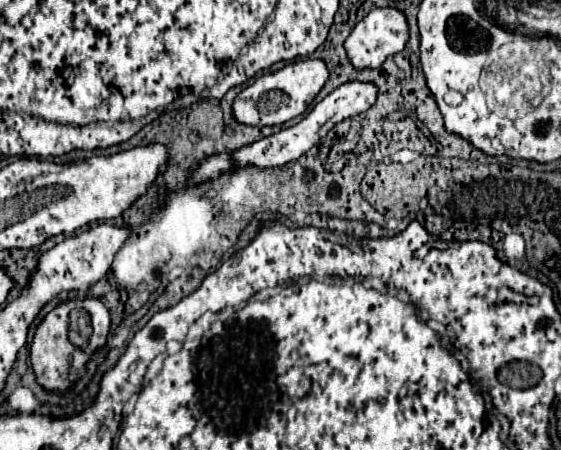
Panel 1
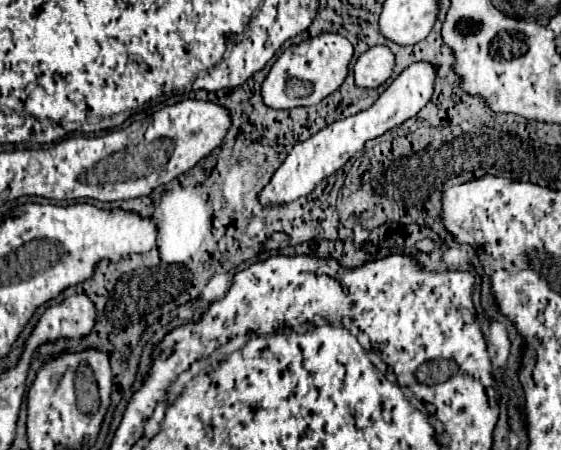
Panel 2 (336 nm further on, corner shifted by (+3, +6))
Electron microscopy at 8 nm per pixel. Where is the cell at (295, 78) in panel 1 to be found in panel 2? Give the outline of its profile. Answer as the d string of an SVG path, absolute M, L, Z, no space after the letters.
M320 34L306 42L286 48L270 68L266 80L262 82L260 94L264 106L272 110L288 110L296 106L314 106L322 102L344 82L352 54L352 44L340 34Z

